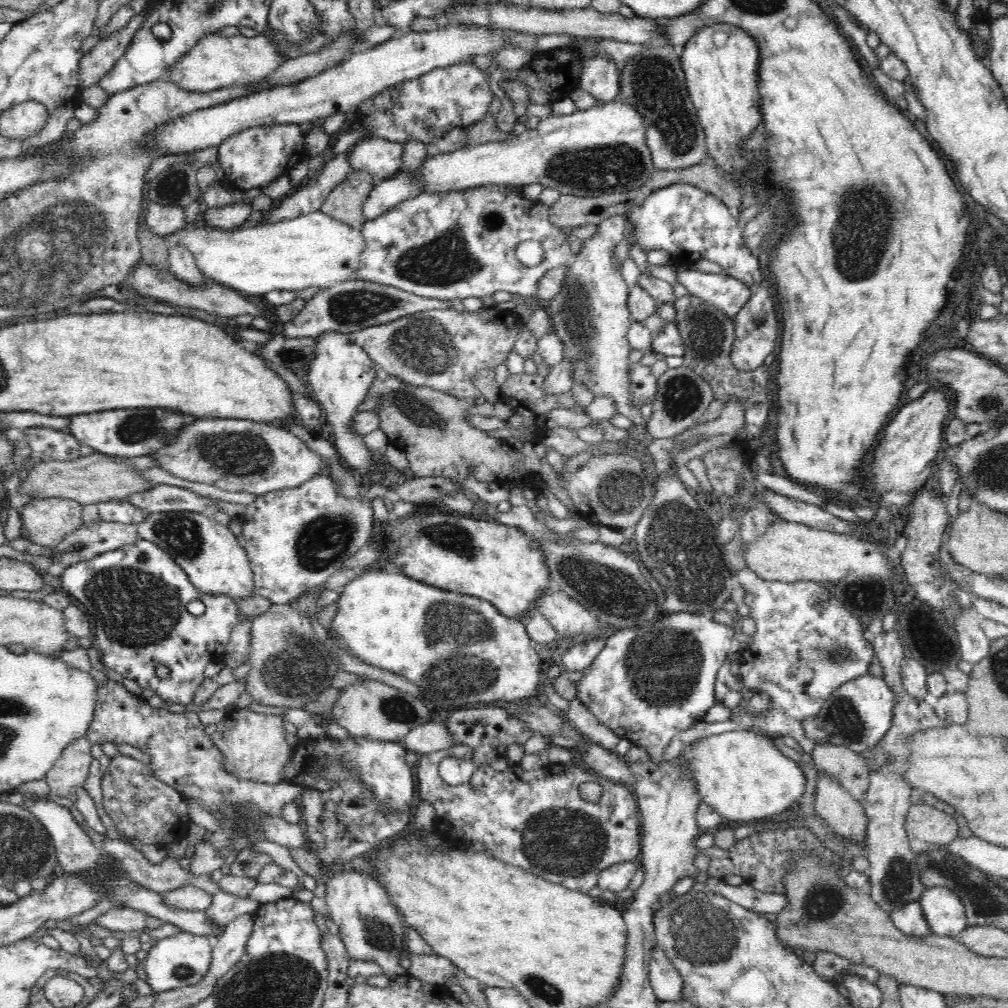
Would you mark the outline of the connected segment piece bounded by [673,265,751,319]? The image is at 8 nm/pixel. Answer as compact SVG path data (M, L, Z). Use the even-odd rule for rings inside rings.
M689 265L681 271L678 269L673 271L677 282L682 284L690 295L698 296L702 301L720 307L733 319L751 297L748 285L723 272L708 274L694 270Z

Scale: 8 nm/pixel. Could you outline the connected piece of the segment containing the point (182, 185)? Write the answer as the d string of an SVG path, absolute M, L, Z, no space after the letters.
M216 146L197 150L191 163L176 161L165 168L146 184L148 203L182 206L186 209L193 201L201 201L202 193L196 181L196 174L202 166L218 164L218 150L219 147Z

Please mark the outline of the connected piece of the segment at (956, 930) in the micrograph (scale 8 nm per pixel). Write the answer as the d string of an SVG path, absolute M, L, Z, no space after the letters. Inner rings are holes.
M935 887L926 889L922 898L919 900L922 906L922 913L926 917L926 923L930 927L930 931L937 936L953 937L960 939L961 933L967 928L966 907L962 905L960 896L945 887Z

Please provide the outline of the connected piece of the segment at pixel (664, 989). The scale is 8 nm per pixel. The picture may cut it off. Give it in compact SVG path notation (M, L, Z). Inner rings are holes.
M658 944L650 960L649 979L659 1000L676 1002L684 998L683 978Z

